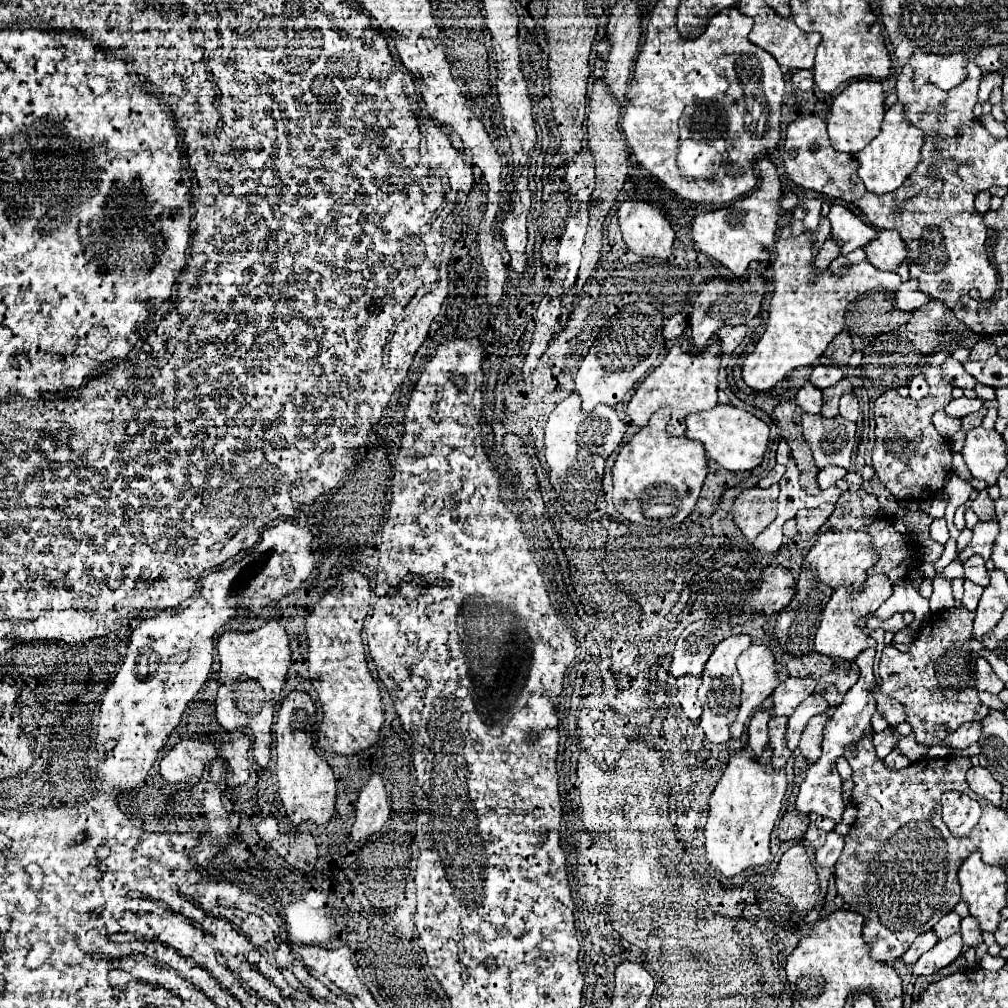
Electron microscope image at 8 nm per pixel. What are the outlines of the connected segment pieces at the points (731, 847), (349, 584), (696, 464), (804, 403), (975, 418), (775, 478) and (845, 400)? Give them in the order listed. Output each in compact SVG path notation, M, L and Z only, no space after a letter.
M766 746L762 757L756 761L748 747L742 749L732 757L728 771L724 771L710 797L704 847L710 865L726 879L732 879L734 875L750 867L760 867L770 857L770 833L778 819L782 797L786 793L786 773L784 769L774 771L770 767L772 755L772 749Z
M342 571L342 575L336 579L336 585L324 593L324 597L318 601L318 605L306 615L306 635L308 635L308 671L310 671L310 681L314 689L318 691L318 701L322 707L322 721L316 731L316 741L322 749L330 749L342 755L354 755L360 753L362 749L370 747L372 743L378 741L380 725L384 723L384 709L380 701L380 691L376 681L372 679L366 657L364 657L364 647L362 647L362 621L368 613L370 607L370 585L368 579L358 573L358 571Z
M668 407L660 408L651 419L650 425L640 429L632 441L628 441L612 467L613 492L612 500L619 513L626 515L639 515L642 507L642 493L646 488L646 479L658 477L658 471L662 471L664 477L668 477L668 489L672 485L672 493L686 493L688 499L698 499L700 489L704 483L704 477L708 473L708 463L704 455L704 445L700 441L692 441L688 437L670 437L666 435L666 423L670 419Z
M806 383L802 389L798 389L796 403L806 413L820 413L820 407L822 407L822 391L816 389L812 383Z
M982 407L980 411L966 415L966 417L962 419L962 431L970 431L970 429L974 429L974 427L980 427L980 425L982 425L982 419L984 419L984 415L986 415L986 411L988 411L988 409Z
M776 464L774 468L758 483L758 487L766 489L773 484L779 483L780 479L785 473L785 467L780 464Z
M854 393L842 395L842 399L840 399L840 415L846 417L848 421L858 419L858 399L856 399Z

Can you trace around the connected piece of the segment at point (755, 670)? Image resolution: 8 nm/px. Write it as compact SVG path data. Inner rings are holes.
M750 645L738 657L738 673L742 677L742 695L740 709L736 721L730 725L732 739L740 739L746 723L752 715L762 707L762 703L770 697L774 687L778 685L774 655L764 645Z

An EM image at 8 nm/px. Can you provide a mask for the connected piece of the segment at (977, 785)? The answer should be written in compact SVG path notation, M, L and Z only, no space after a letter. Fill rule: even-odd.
M970 767L968 773L966 773L966 781L968 781L968 785L970 785L970 789L974 793L978 793L984 799L988 799L996 807L1000 805L1002 785L998 785L998 781L992 779L988 769L984 769L984 767Z

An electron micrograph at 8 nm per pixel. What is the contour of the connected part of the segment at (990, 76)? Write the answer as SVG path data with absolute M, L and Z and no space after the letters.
M998 71L998 73L986 73L986 75L982 77L980 91L978 91L980 103L986 103L988 97L990 97L990 93L992 93L992 89L996 89L996 87L1000 87L1000 85L1002 85L1002 73L1000 73L1000 71Z

